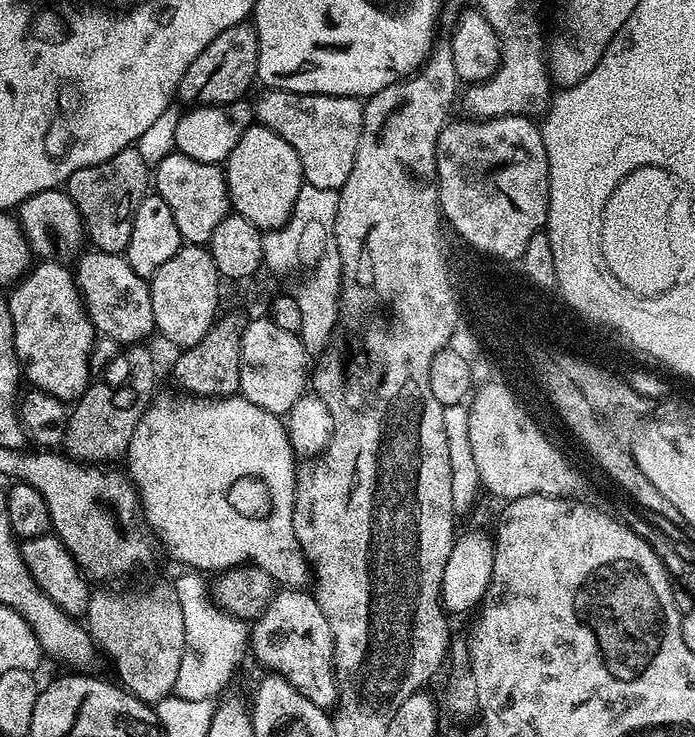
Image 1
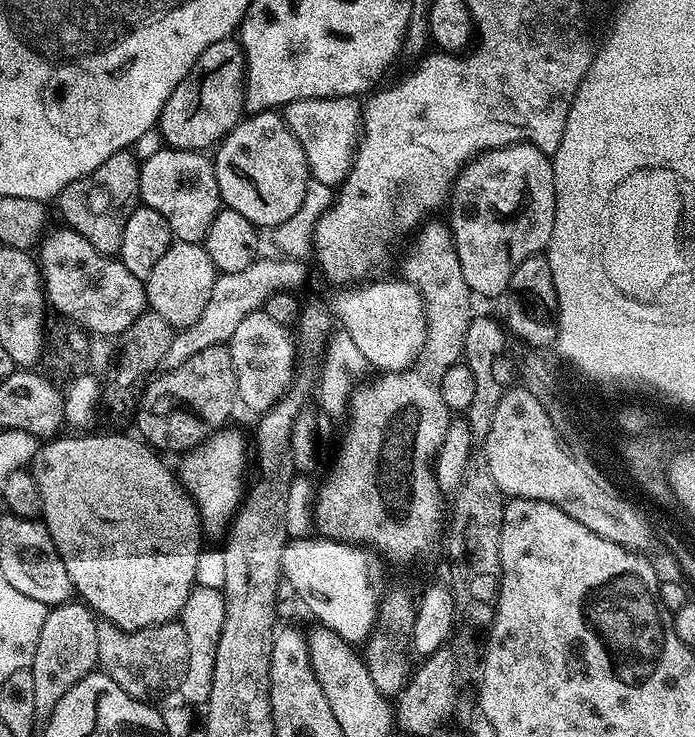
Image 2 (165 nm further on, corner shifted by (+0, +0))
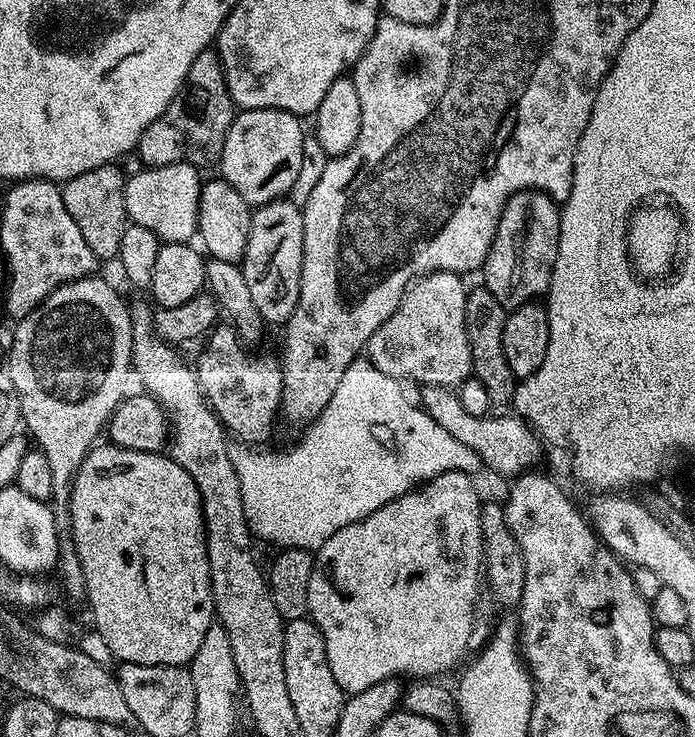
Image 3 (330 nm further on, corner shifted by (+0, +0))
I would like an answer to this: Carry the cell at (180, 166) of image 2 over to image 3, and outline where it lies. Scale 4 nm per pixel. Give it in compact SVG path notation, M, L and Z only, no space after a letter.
M171 164L150 168L127 177L124 182L126 214L129 221L146 226L165 244L186 244L197 235L201 169L194 164Z

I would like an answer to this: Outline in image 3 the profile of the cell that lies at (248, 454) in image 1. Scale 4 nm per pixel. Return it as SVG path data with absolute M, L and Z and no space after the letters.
M443 472L440 476L436 476L433 480L427 481L419 490L413 490L400 496L396 500L391 500L389 504L384 504L374 514L370 514L364 520L354 522L350 526L342 526L342 530L338 530L338 534L331 536L322 547L315 549L314 559L312 562L312 573L310 574L310 590L308 591L308 616L313 624L318 626L318 630L322 634L322 638L326 642L326 658L330 662L330 674L334 674L334 682L338 682L338 686L345 694L353 692L361 692L370 686L374 686L383 680L391 680L393 678L405 678L404 676L412 676L408 678L440 678L443 672L451 670L455 664L463 665L469 659L468 651L472 654L480 652L484 648L486 641L490 636L490 624L476 617L476 599L480 596L480 588L482 592L482 573L484 570L484 539L482 538L482 526L480 525L480 509L482 507L482 499L476 493L476 488L472 485L473 477L467 472Z

